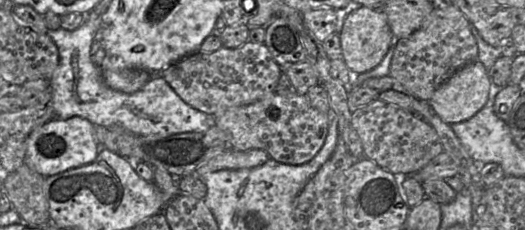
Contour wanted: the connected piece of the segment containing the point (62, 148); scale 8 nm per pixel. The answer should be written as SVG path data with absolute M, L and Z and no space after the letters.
M79 116L66 120L52 119L30 134L25 164L44 177L50 177L71 168L92 163L100 148L101 146L95 138L95 125L89 120Z

